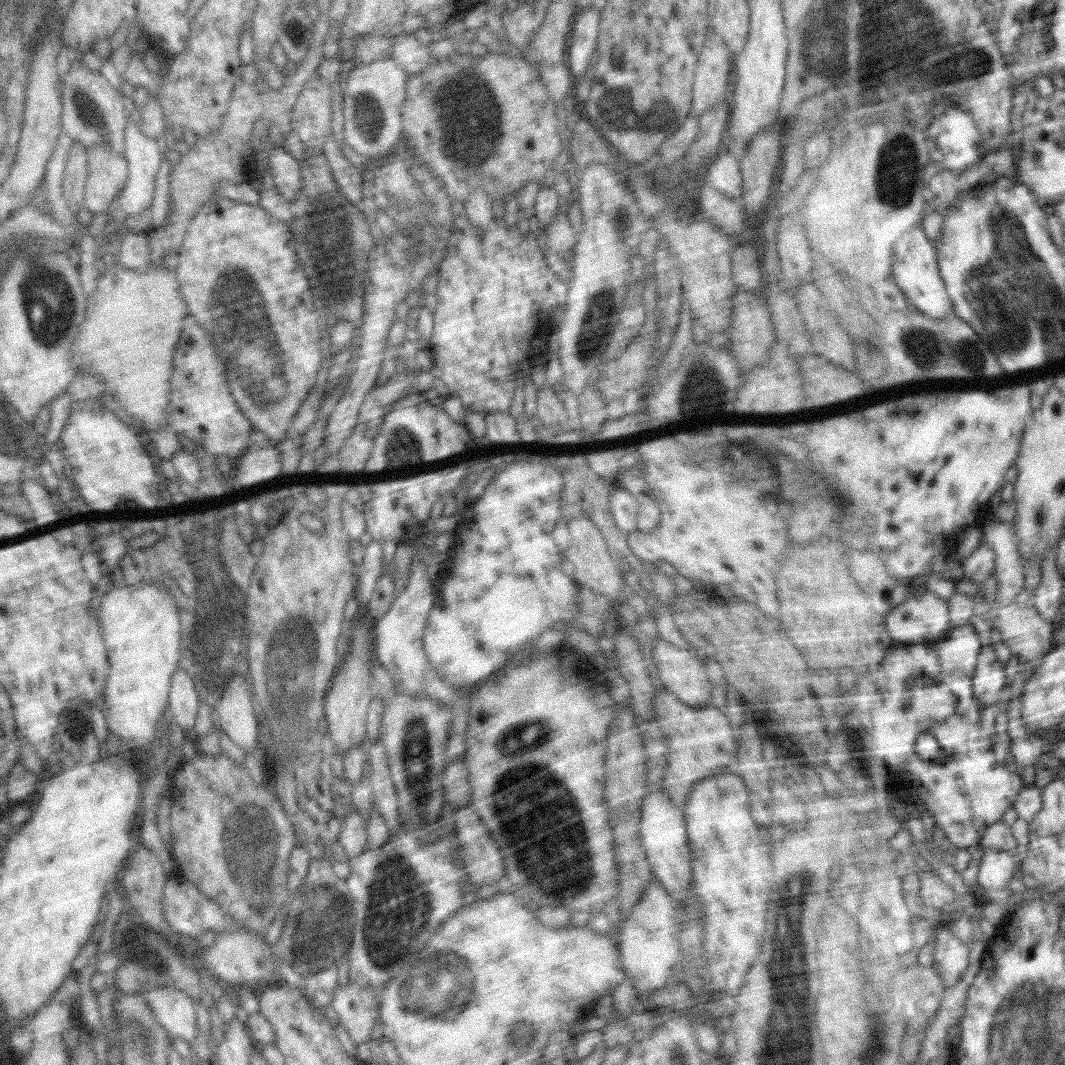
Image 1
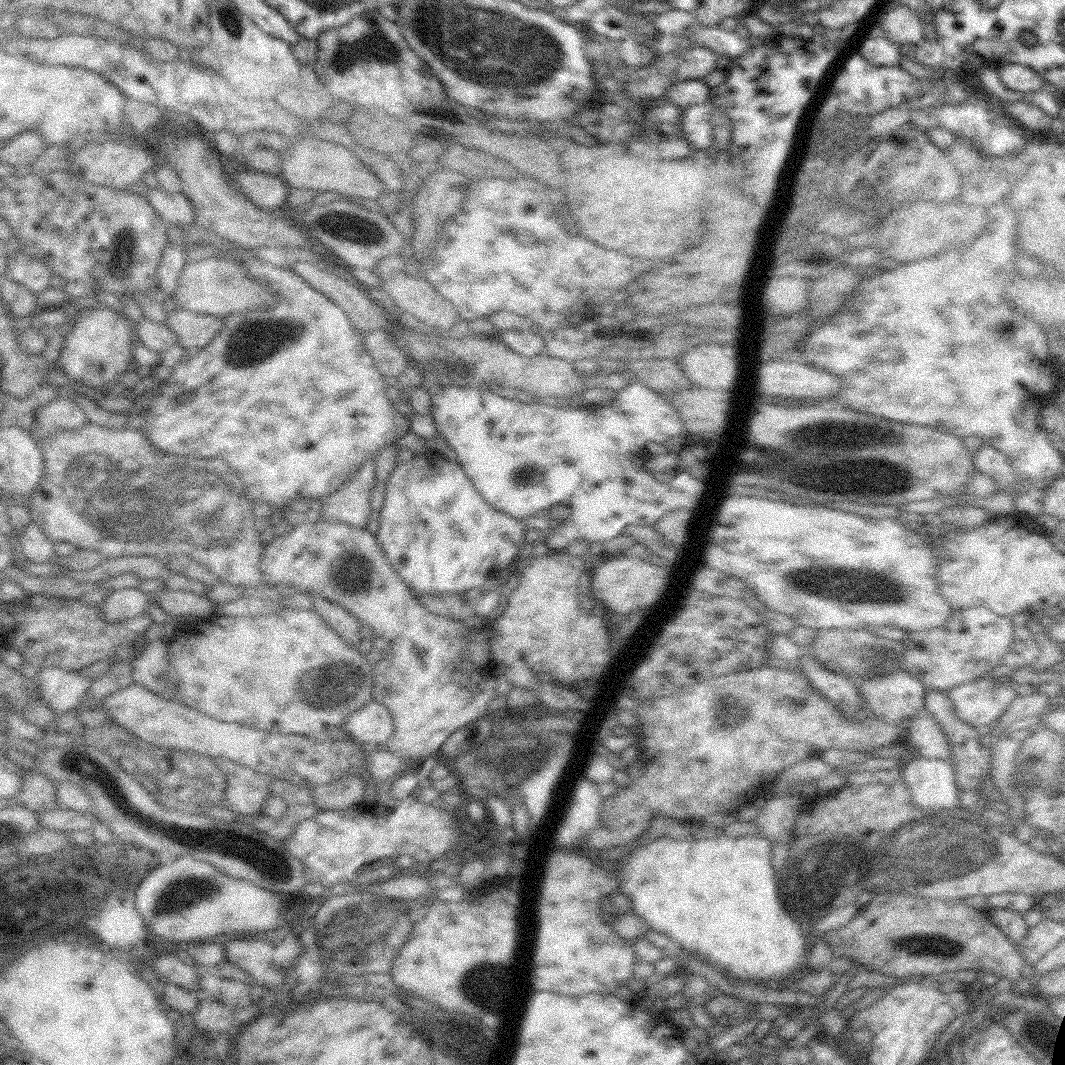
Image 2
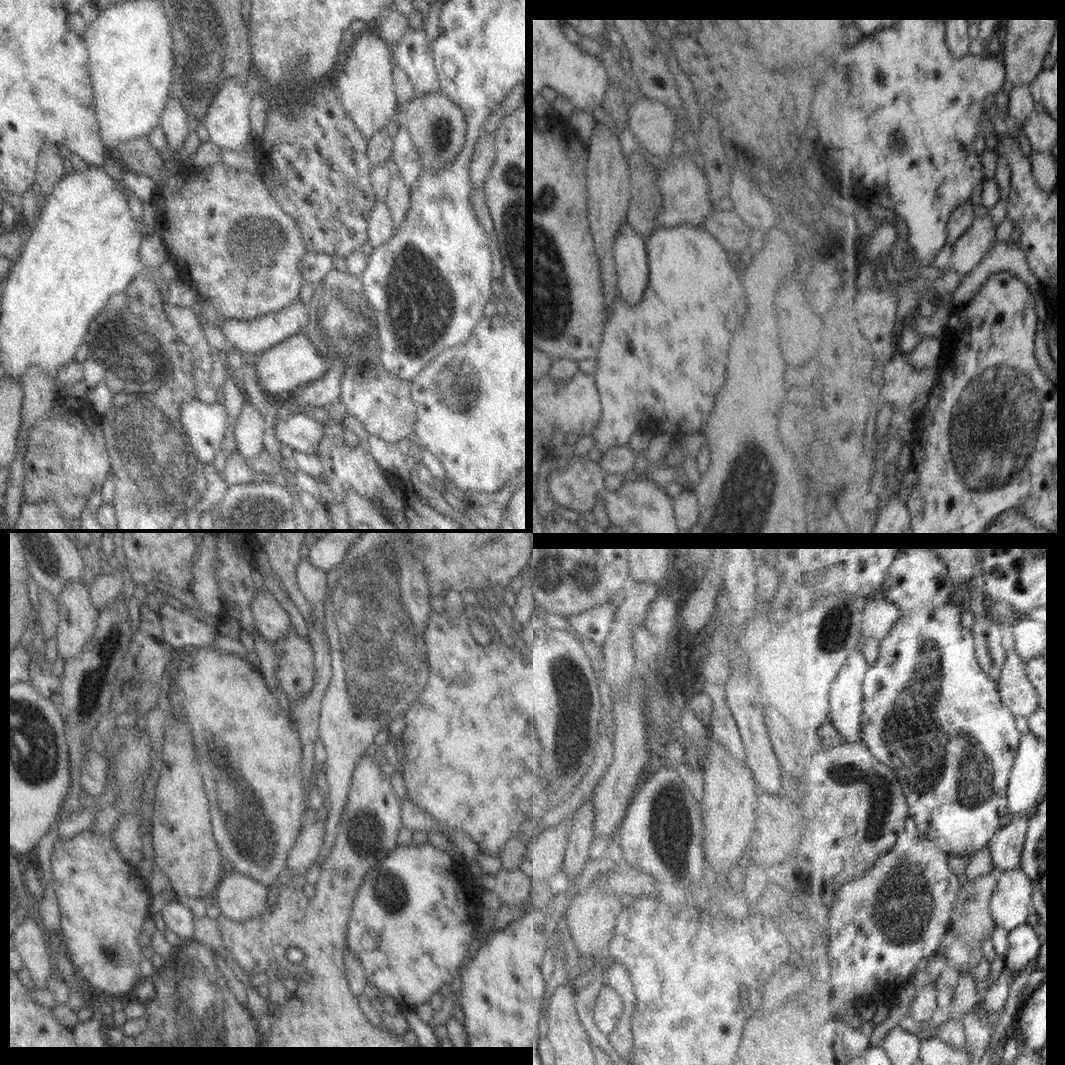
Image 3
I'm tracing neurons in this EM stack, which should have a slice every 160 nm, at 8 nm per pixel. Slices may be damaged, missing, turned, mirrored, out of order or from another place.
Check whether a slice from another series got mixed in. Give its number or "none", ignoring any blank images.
none

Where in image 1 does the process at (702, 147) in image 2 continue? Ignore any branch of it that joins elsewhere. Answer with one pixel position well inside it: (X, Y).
(926, 618)

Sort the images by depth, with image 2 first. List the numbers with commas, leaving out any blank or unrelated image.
2, 3, 1

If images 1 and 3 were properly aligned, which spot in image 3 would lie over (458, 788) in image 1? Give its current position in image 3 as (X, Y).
(475, 202)

